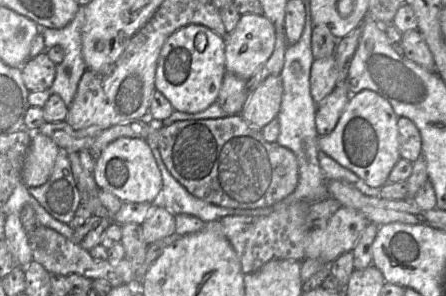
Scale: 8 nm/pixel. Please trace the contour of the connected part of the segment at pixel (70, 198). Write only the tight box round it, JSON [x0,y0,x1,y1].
[29,151,81,224]

